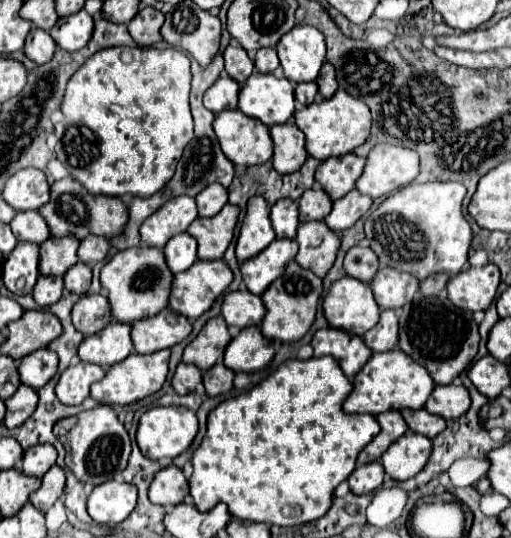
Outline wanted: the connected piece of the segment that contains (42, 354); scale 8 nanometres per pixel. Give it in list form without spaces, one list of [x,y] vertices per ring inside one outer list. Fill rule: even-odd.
[[[42,348],[26,354],[20,360],[18,372],[22,384],[38,390],[56,374],[56,368],[58,368],[58,356],[54,356],[54,352],[50,352],[48,348]]]

